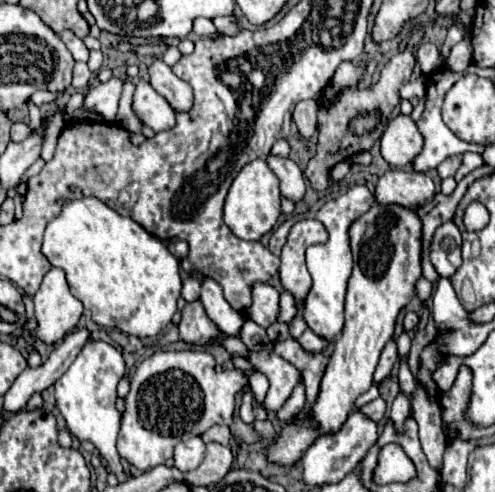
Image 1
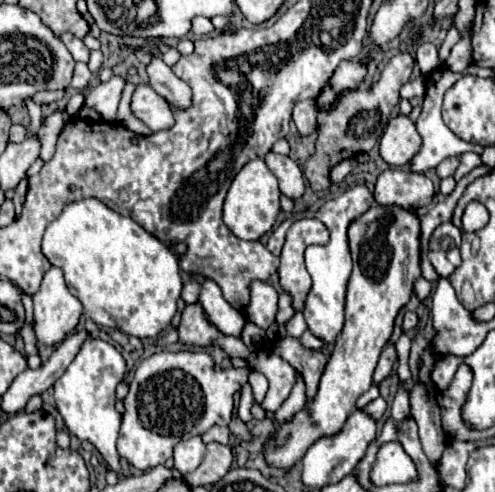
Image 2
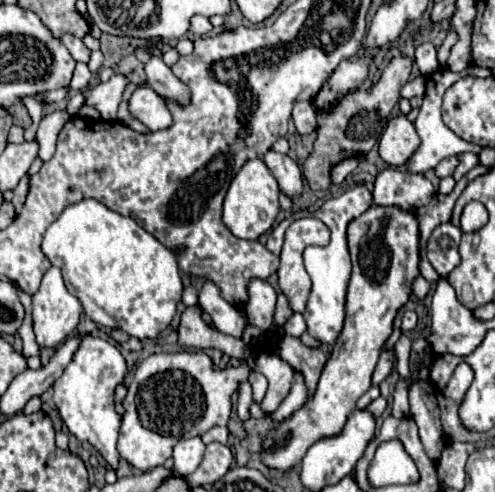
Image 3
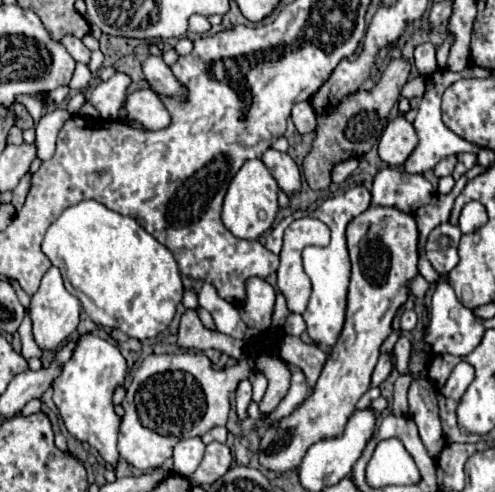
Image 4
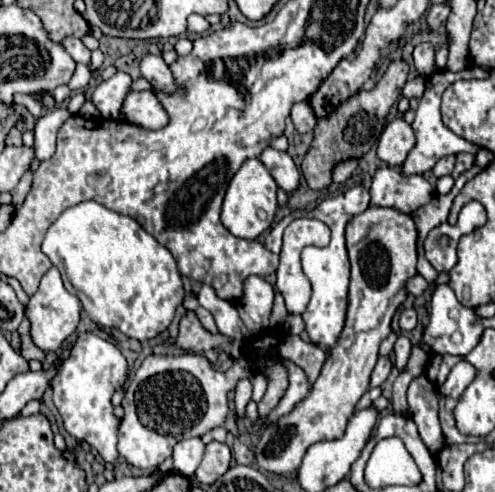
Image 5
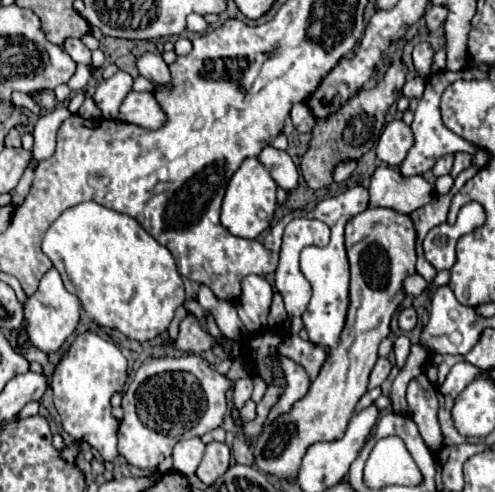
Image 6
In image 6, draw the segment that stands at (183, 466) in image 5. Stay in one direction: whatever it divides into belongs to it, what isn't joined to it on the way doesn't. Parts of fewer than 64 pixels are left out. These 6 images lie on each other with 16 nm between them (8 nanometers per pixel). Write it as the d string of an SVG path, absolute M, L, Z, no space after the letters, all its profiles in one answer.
M200 438L180 440L174 446L174 454L172 454L174 470L184 474L184 476L190 476L196 472L202 456L204 456L204 442Z

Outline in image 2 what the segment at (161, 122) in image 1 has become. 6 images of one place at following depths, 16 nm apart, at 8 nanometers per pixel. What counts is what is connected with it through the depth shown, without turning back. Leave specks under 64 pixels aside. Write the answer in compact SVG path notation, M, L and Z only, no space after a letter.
M140 82L132 96L132 112L154 132L168 130L174 124L174 112L170 104L156 94L156 90L148 82Z

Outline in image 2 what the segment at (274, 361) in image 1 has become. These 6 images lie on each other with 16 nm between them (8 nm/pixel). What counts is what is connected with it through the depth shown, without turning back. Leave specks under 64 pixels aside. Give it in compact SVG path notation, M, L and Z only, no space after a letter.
M270 350L248 352L248 362L252 362L254 370L262 372L270 382L262 408L266 412L276 412L282 406L282 402L290 396L298 376L300 376L298 370L292 368L292 364L288 364L286 360L280 360L280 356L276 356Z

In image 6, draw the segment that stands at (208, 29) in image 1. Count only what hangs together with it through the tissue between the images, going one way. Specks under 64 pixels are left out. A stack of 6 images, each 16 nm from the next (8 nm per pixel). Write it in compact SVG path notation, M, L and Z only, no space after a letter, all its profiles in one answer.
M190 14L188 16L188 32L206 32L208 30L208 22L200 16L200 14Z

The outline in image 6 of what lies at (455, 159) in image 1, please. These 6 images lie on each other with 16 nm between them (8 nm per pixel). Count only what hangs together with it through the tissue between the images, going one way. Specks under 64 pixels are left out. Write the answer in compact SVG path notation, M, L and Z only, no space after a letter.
M442 156L442 158L434 164L434 168L432 168L434 176L444 176L444 174L450 174L452 164L454 164L454 158L452 158L452 156Z

